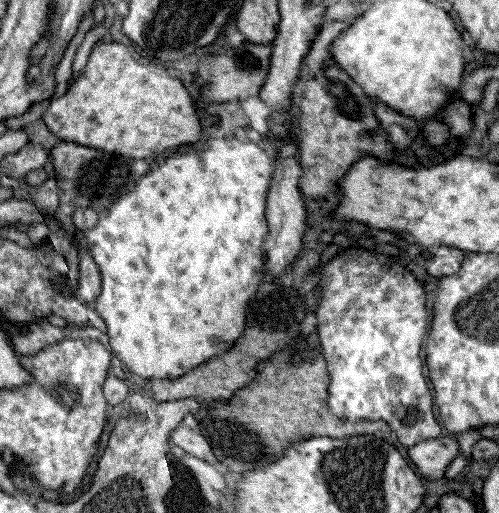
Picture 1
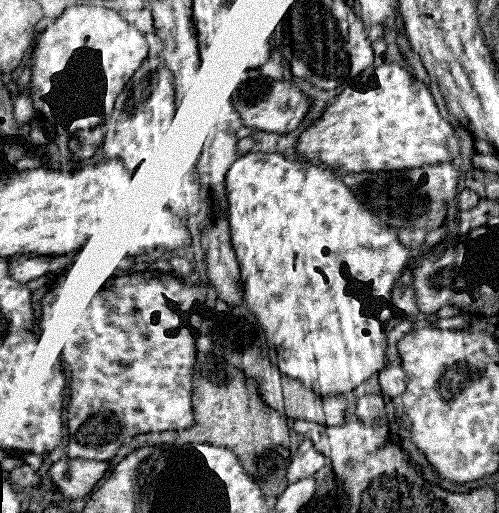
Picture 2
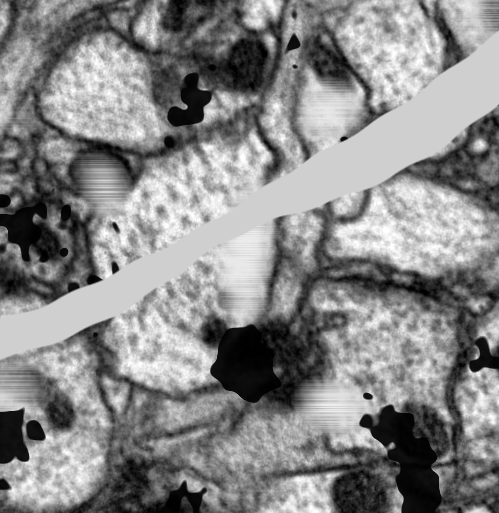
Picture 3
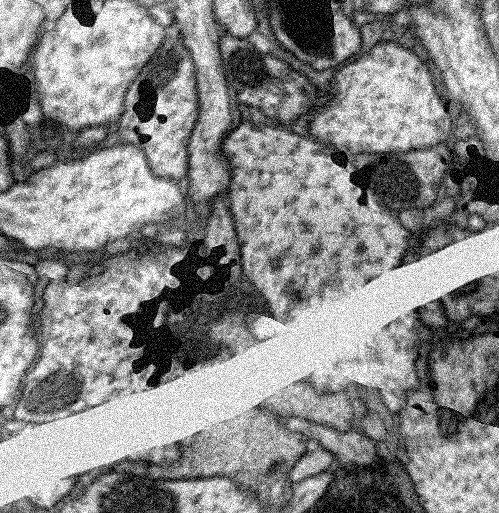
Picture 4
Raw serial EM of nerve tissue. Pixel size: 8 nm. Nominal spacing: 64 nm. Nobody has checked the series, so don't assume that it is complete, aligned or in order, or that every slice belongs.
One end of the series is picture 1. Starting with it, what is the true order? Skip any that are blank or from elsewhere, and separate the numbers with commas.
1, 2, 4, 3

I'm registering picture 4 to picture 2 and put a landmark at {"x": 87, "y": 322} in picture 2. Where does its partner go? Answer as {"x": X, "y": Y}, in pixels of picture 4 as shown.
{"x": 67, "y": 301}

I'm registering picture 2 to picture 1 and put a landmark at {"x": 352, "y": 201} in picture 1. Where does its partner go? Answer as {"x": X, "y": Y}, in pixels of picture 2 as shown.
{"x": 155, "y": 226}

